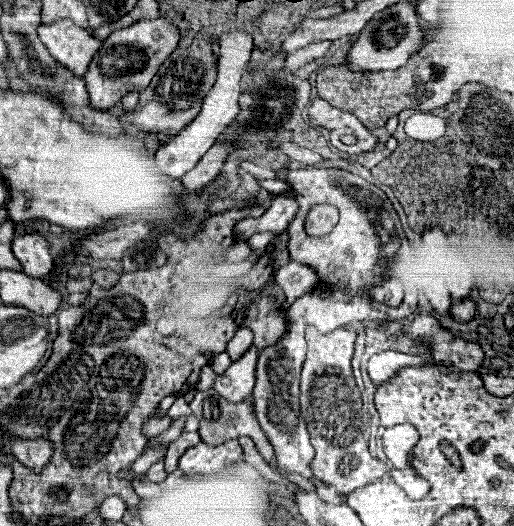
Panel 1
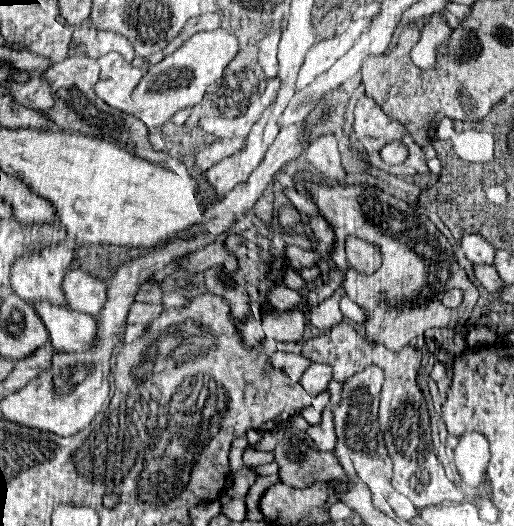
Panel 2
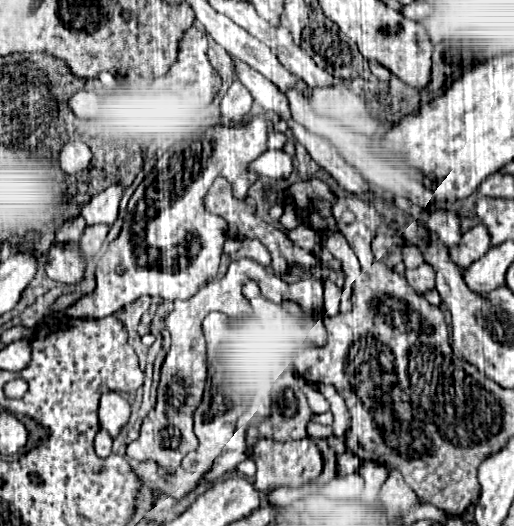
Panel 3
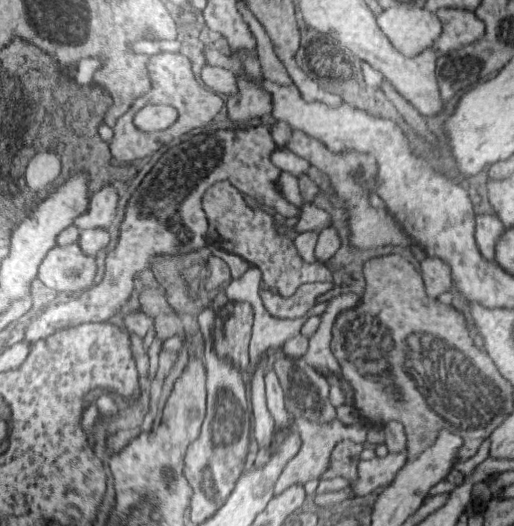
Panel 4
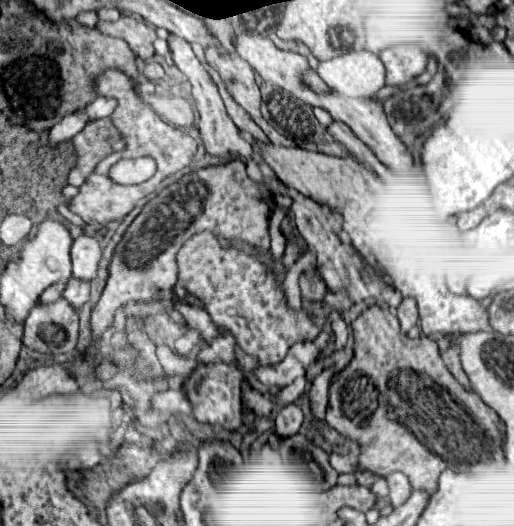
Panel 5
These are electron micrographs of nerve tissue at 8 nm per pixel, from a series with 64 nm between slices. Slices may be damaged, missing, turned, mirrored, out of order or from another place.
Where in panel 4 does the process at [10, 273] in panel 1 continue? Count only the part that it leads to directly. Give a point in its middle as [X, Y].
[513, 252]

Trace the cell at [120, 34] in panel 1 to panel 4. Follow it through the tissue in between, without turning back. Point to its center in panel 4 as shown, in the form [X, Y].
[346, 17]

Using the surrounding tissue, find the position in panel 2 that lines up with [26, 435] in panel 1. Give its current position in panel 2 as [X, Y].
[101, 479]

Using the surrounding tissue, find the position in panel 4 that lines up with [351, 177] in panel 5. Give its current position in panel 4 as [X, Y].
[384, 135]

